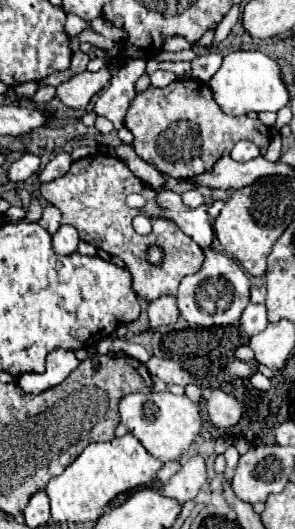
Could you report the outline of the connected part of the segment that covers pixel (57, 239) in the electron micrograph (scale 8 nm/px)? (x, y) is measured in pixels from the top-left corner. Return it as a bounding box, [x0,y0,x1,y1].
[53,226,79,256]

